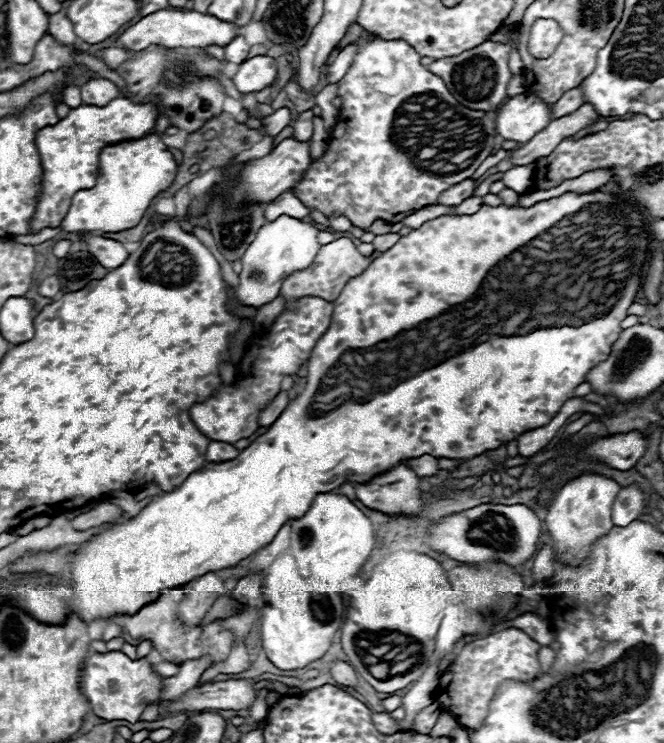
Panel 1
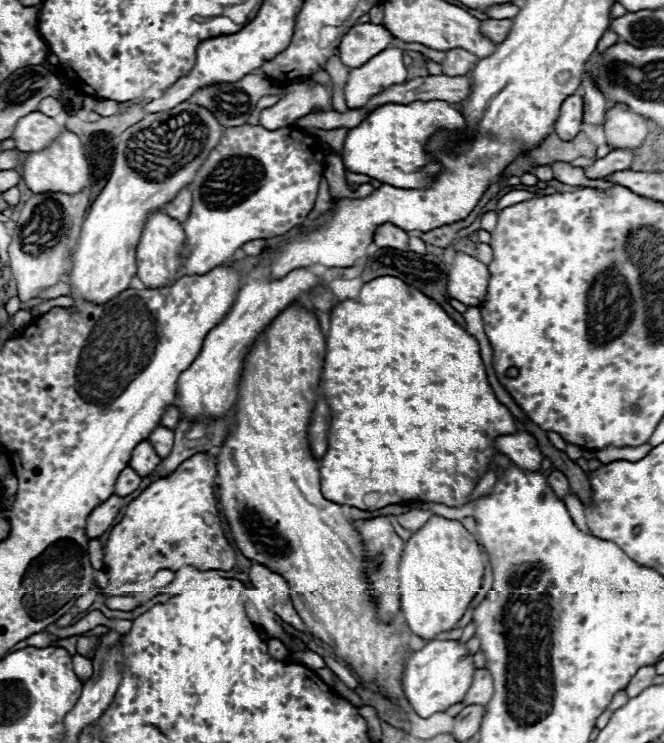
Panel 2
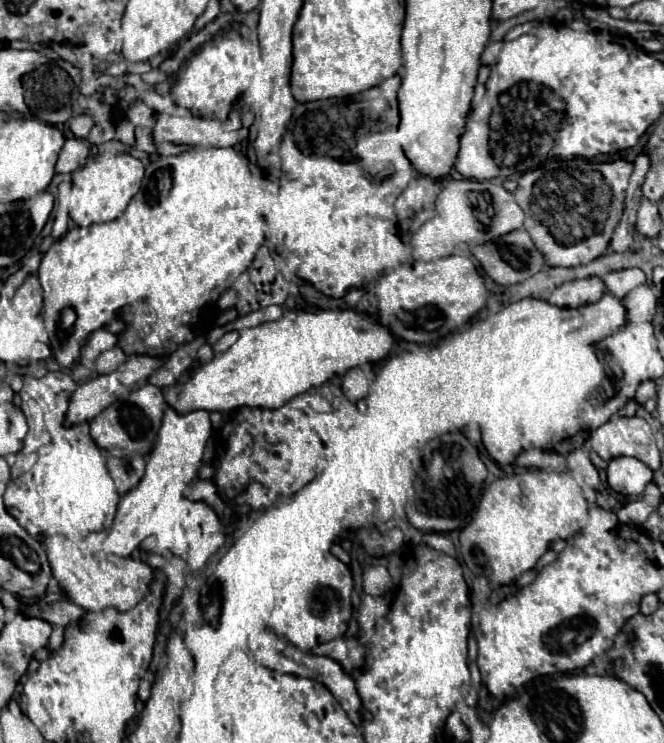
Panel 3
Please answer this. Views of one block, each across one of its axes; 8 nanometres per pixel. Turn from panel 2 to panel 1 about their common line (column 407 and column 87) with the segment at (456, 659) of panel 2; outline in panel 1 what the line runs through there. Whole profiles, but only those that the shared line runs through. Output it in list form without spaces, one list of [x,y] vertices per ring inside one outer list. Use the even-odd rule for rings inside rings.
[[[94,652],[88,656],[82,670],[80,688],[90,700],[96,716],[104,720],[128,720],[136,724],[148,704],[160,704],[162,682],[164,678],[154,672],[152,664],[146,658],[130,660],[124,652]]]

